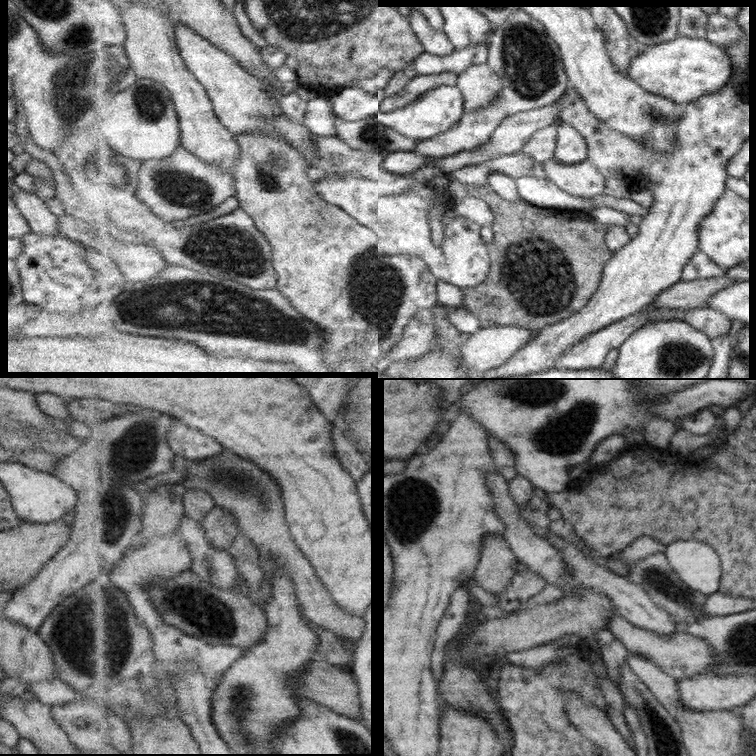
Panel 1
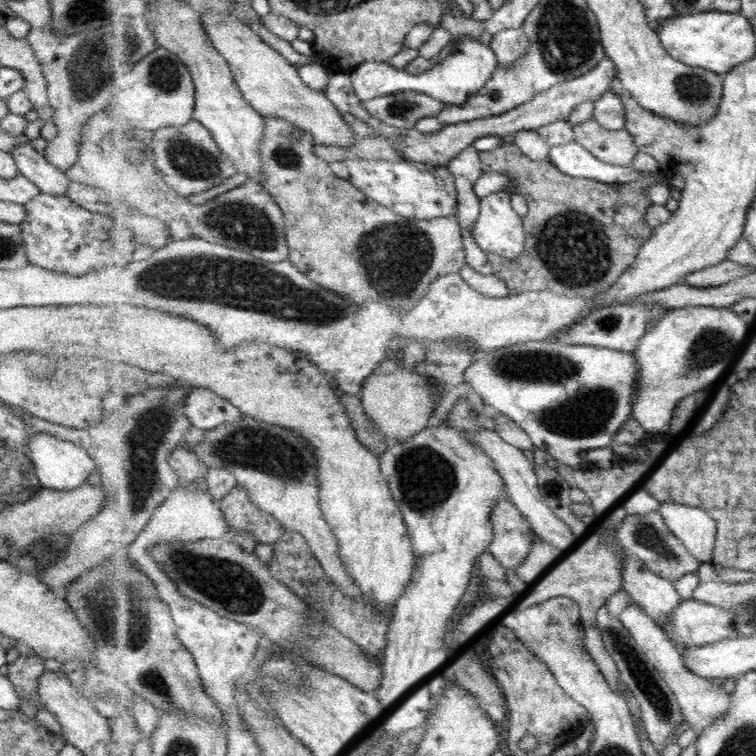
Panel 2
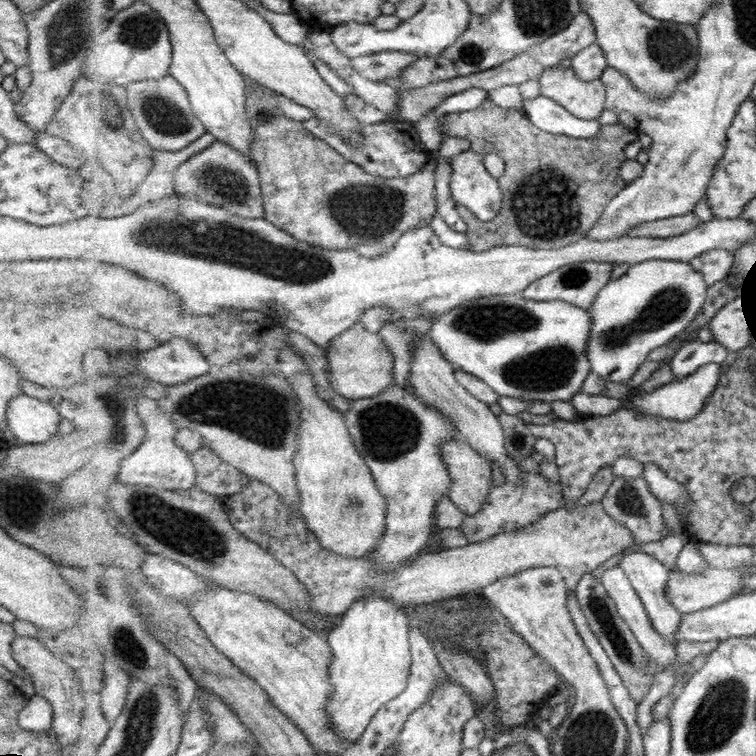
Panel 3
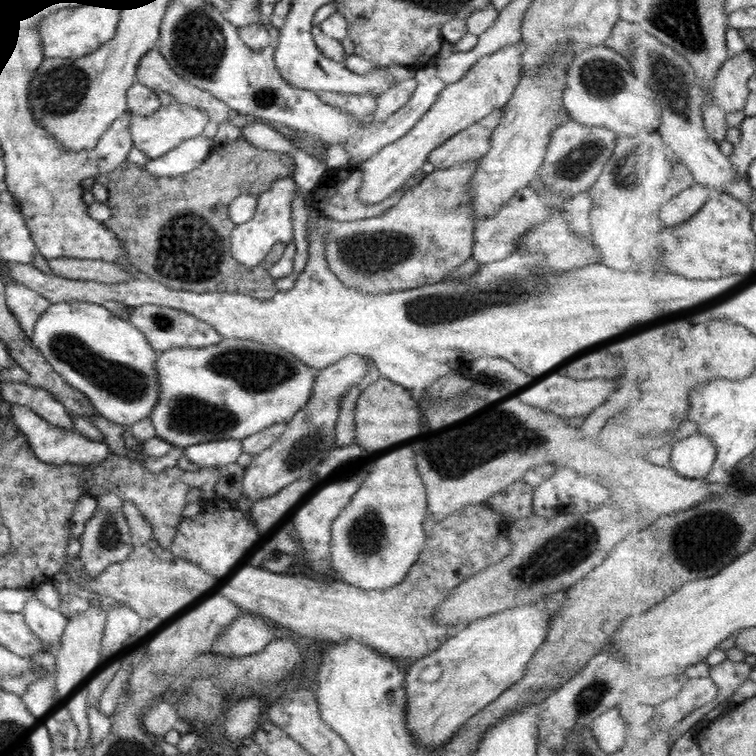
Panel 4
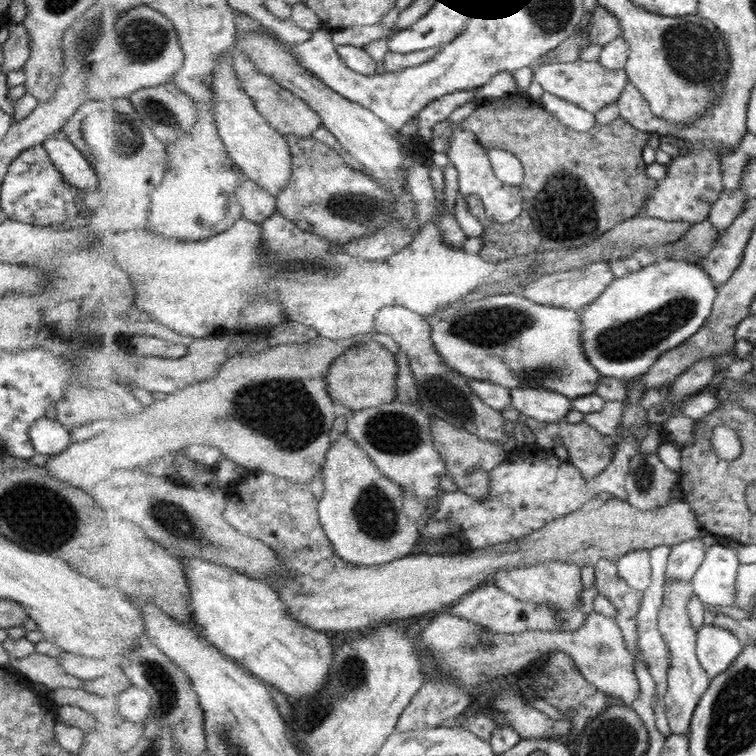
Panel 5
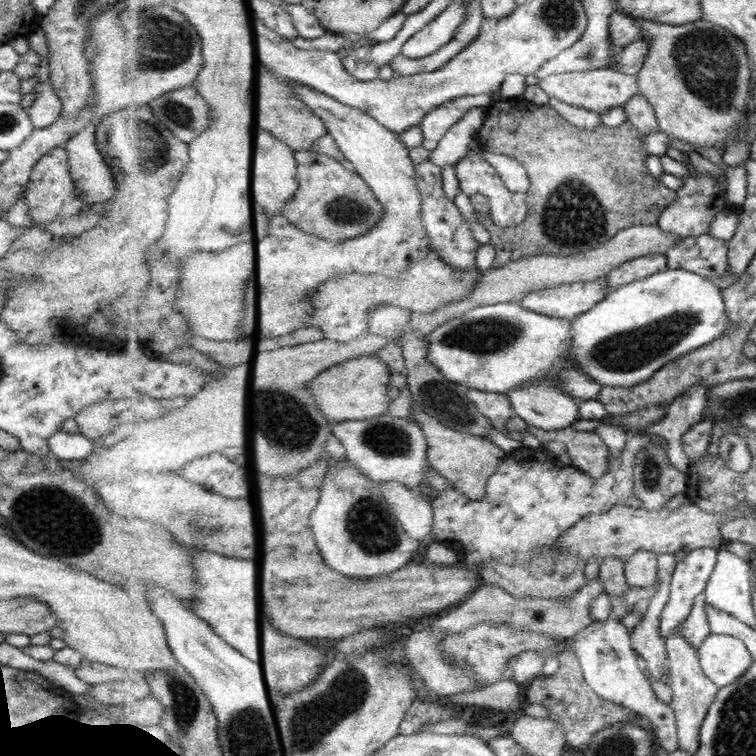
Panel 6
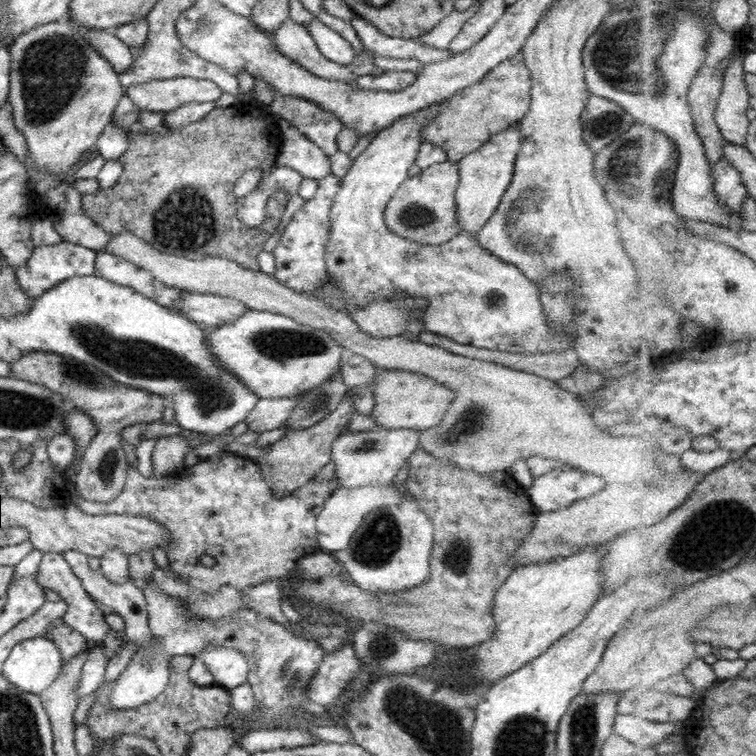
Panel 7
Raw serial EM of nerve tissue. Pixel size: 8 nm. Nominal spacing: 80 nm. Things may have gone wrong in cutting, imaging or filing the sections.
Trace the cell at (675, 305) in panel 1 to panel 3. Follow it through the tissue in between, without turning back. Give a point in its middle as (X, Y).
(674, 227)

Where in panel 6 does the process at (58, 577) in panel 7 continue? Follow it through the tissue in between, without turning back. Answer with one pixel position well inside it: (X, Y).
(691, 576)

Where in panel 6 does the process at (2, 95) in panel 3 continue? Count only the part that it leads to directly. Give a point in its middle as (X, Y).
(4, 90)

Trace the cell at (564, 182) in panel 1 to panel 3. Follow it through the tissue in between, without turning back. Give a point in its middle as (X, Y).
(587, 100)

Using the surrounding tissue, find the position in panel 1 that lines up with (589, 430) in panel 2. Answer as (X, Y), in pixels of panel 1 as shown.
(569, 449)

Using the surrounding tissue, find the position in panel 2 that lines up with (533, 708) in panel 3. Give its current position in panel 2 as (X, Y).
(554, 740)

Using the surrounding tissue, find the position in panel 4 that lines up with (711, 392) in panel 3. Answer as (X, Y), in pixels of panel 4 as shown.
(23, 434)

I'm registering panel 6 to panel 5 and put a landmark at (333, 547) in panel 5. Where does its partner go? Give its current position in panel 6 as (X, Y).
(328, 556)

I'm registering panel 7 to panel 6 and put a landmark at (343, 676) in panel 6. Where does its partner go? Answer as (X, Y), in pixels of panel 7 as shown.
(406, 685)

